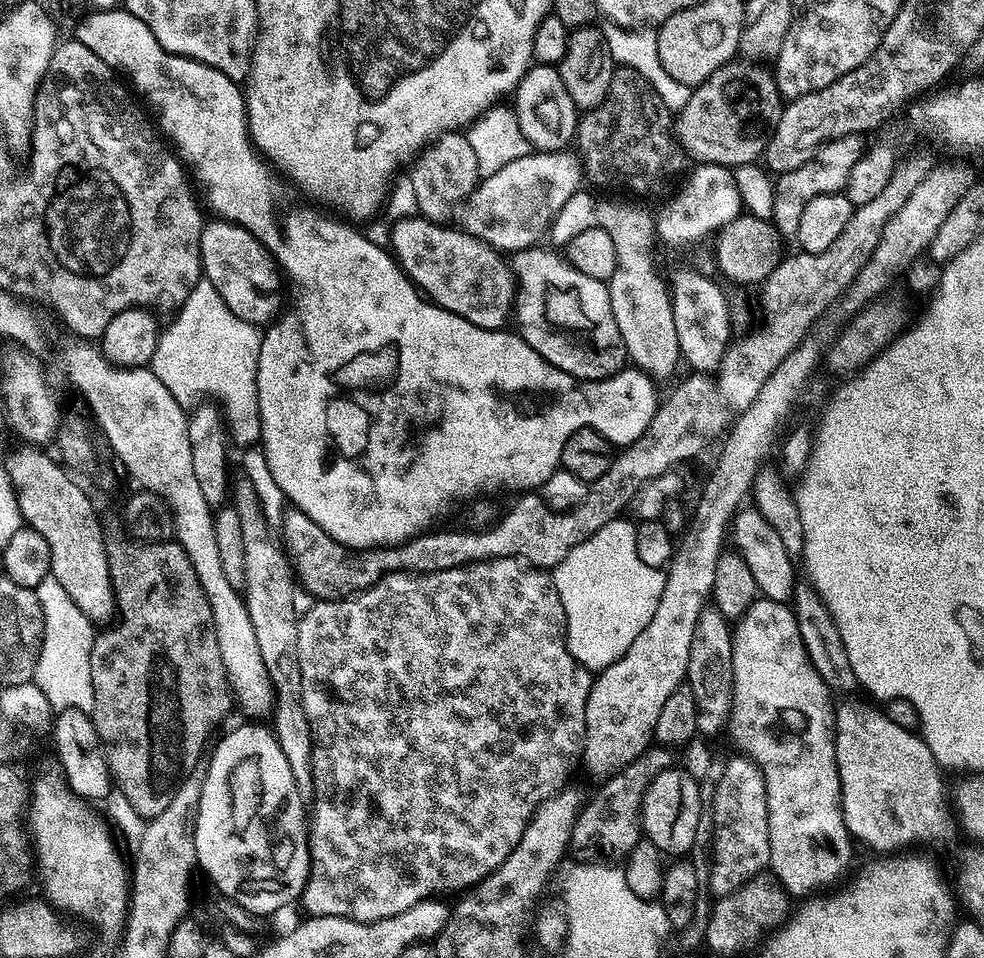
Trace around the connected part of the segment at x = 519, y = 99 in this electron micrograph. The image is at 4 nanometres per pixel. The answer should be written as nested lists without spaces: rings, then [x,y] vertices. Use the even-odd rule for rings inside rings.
[[[533,63],[520,80],[514,99],[518,126],[522,126],[522,134],[526,134],[529,145],[537,153],[567,149],[573,143],[578,127],[578,109],[566,91],[566,82],[562,82],[559,67]]]

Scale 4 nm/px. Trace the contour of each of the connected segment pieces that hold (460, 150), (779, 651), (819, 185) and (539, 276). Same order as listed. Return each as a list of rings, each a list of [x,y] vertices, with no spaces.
[[[463,131],[448,132],[431,141],[411,165],[410,175],[417,199],[417,213],[426,220],[443,225],[455,221],[452,219],[456,211],[465,207],[466,201],[482,179],[478,170],[478,158],[474,158],[474,149]]]
[[[765,598],[756,599],[751,606],[744,611],[743,616],[740,617],[738,623],[734,628],[734,635],[732,637],[732,709],[728,714],[728,723],[726,725],[726,735],[732,739],[732,744],[736,747],[735,751],[741,756],[747,756],[749,760],[754,761],[754,763],[760,767],[760,772],[764,775],[764,785],[766,786],[766,798],[768,799],[768,829],[770,830],[770,858],[768,863],[770,865],[771,873],[776,876],[783,885],[785,890],[788,891],[793,897],[800,896],[799,898],[807,897],[809,894],[815,893],[823,884],[835,885],[840,875],[848,868],[848,863],[852,860],[852,844],[854,845],[853,837],[848,835],[848,827],[844,824],[844,811],[840,805],[840,775],[838,774],[838,762],[836,761],[836,708],[834,703],[832,704],[832,699],[834,699],[833,693],[826,686],[826,682],[822,682],[822,678],[818,674],[818,670],[814,670],[814,666],[810,658],[808,657],[808,651],[806,646],[802,642],[802,634],[798,630],[798,622],[796,621],[796,615],[792,613],[791,607],[787,603],[780,603],[778,601],[767,600]]]
[[[863,135],[843,136],[837,140],[831,140],[830,143],[817,148],[816,155],[802,166],[798,166],[798,170],[781,172],[775,177],[771,221],[780,231],[781,237],[795,237],[798,221],[802,218],[802,210],[806,210],[806,202],[818,198],[818,194],[844,192],[849,187],[852,168],[864,157],[866,151],[864,140]]]
[[[543,246],[522,249],[511,257],[510,263],[518,283],[514,320],[520,323],[518,334],[526,343],[538,350],[546,362],[558,366],[566,374],[580,380],[604,380],[621,371],[626,364],[622,334],[611,309],[609,285],[575,269],[563,255],[555,256]]]

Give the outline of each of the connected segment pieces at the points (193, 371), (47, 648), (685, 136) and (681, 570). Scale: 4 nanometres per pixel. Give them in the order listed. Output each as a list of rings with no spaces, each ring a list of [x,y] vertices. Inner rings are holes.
[[[200,279],[190,290],[186,302],[171,317],[172,325],[165,327],[160,333],[160,341],[156,343],[154,358],[150,365],[152,372],[174,394],[178,403],[188,406],[193,403],[196,395],[204,396],[209,401],[222,406],[222,416],[229,429],[237,428],[244,432],[244,444],[255,445],[260,440],[260,407],[258,406],[258,386],[256,375],[258,374],[258,354],[260,353],[260,341],[262,332],[259,327],[234,314],[226,302],[222,302],[222,294],[210,286],[210,282]]]
[[[52,575],[34,589],[44,615],[44,641],[40,643],[40,657],[36,663],[34,683],[46,694],[53,710],[77,708],[91,713],[94,706],[94,682],[90,682],[90,650],[98,635],[93,621],[78,610],[74,598],[62,590],[58,578]]]
[[[729,62],[706,78],[706,82],[695,85],[690,94],[690,102],[679,109],[674,120],[674,135],[681,148],[693,161],[701,164],[721,164],[735,170],[743,164],[755,164],[763,157],[766,146],[778,126],[785,101],[776,85],[775,75],[767,67],[754,62]]]
[[[805,338],[798,347],[790,350],[790,354],[786,354],[786,358],[782,358],[778,370],[774,370],[774,374],[766,378],[762,390],[758,390],[758,398],[754,398],[748,409],[735,417],[723,441],[724,449],[721,450],[720,457],[717,458],[716,465],[713,466],[712,473],[709,474],[708,481],[700,492],[700,501],[696,504],[692,525],[689,526],[688,533],[681,540],[679,538],[675,545],[675,552],[666,568],[662,598],[658,602],[658,610],[654,610],[654,618],[650,618],[650,622],[646,622],[646,630],[642,630],[642,634],[638,634],[638,638],[630,642],[630,650],[626,650],[626,654],[612,665],[600,669],[592,681],[592,689],[586,698],[586,730],[582,749],[582,760],[584,756],[584,764],[588,767],[590,775],[607,778],[622,772],[627,764],[639,758],[653,743],[658,713],[662,710],[662,705],[666,702],[666,698],[670,698],[670,694],[674,694],[674,690],[681,688],[688,675],[690,642],[694,626],[698,626],[698,614],[702,612],[706,601],[712,595],[714,566],[718,566],[718,558],[726,550],[724,535],[725,538],[729,535],[730,525],[736,513],[741,511],[740,500],[749,499],[753,491],[753,482],[762,469],[760,462],[771,454],[772,447],[776,444],[780,423],[791,414],[792,403],[799,398],[800,391],[815,374],[819,362],[821,365],[822,348],[820,352],[819,346],[812,341],[812,338]]]

